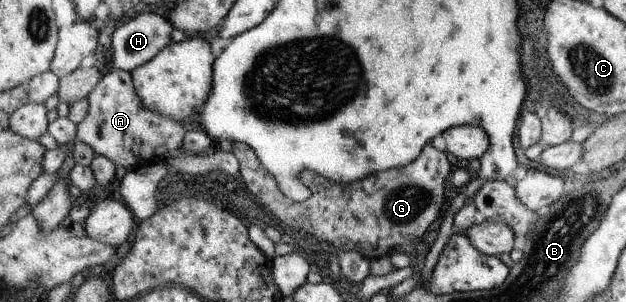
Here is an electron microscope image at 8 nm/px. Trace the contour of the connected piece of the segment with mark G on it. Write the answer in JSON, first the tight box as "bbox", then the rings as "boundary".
{"bbox":[232,142,451,261],"boundary":[[[233,142],[232,152],[239,160],[238,173],[241,174],[243,187],[279,221],[293,229],[303,229],[320,243],[331,243],[335,249],[360,252],[369,261],[387,255],[401,243],[415,244],[425,235],[429,225],[439,217],[445,177],[451,173],[447,155],[430,144],[421,151],[420,158],[409,163],[409,166],[373,173],[359,179],[361,183],[335,185],[313,171],[301,171],[299,178],[312,193],[309,199],[296,203],[281,193],[275,175],[265,171],[261,159],[251,147]]]}

